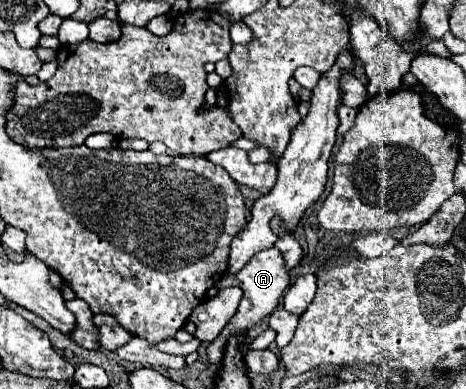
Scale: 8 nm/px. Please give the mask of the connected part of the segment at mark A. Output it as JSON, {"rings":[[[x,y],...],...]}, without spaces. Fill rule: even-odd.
{"rings":[[[270,248],[270,250],[262,250],[258,254],[254,254],[254,258],[250,258],[250,262],[238,270],[236,274],[224,274],[224,278],[220,278],[220,282],[216,284],[218,288],[228,288],[228,286],[238,286],[242,288],[244,296],[240,300],[240,306],[238,306],[238,312],[234,314],[234,318],[230,320],[230,324],[222,330],[222,334],[208,344],[208,358],[212,364],[220,364],[222,362],[222,356],[224,356],[224,346],[226,346],[226,340],[232,336],[232,334],[240,334],[240,332],[248,332],[254,324],[258,324],[264,316],[272,314],[276,310],[276,304],[282,296],[282,292],[290,286],[290,270],[286,268],[284,264],[284,258],[280,254],[278,248]]]}

